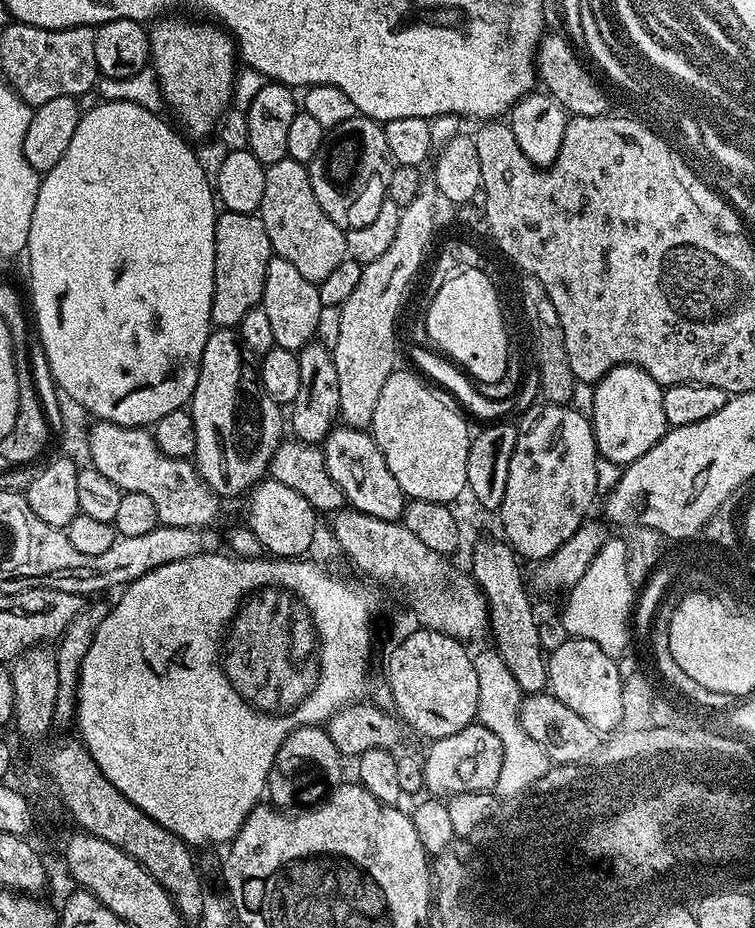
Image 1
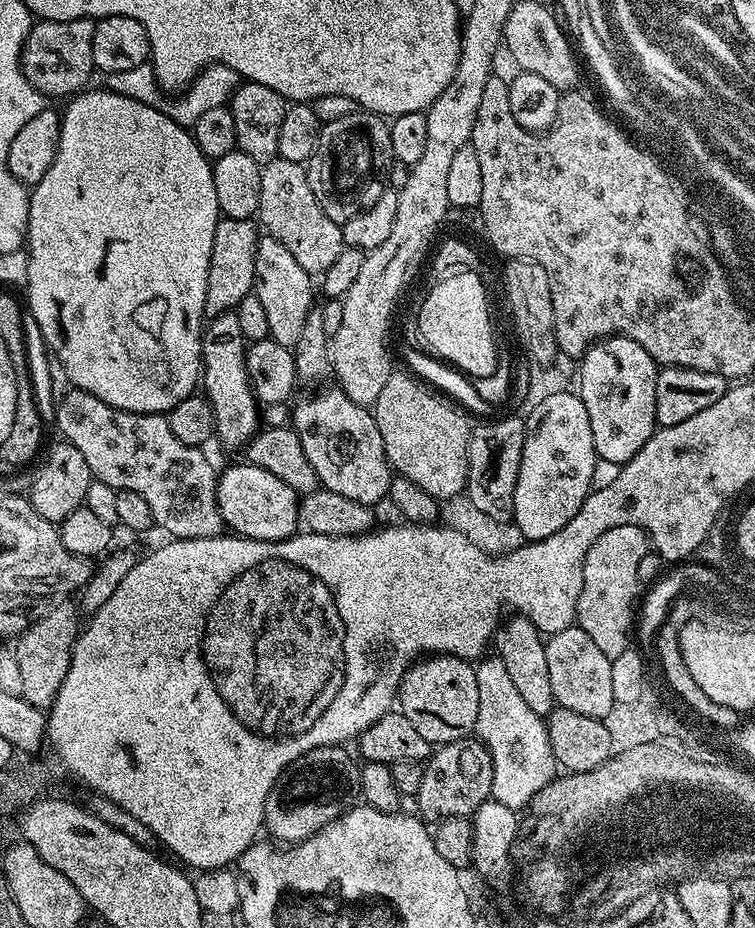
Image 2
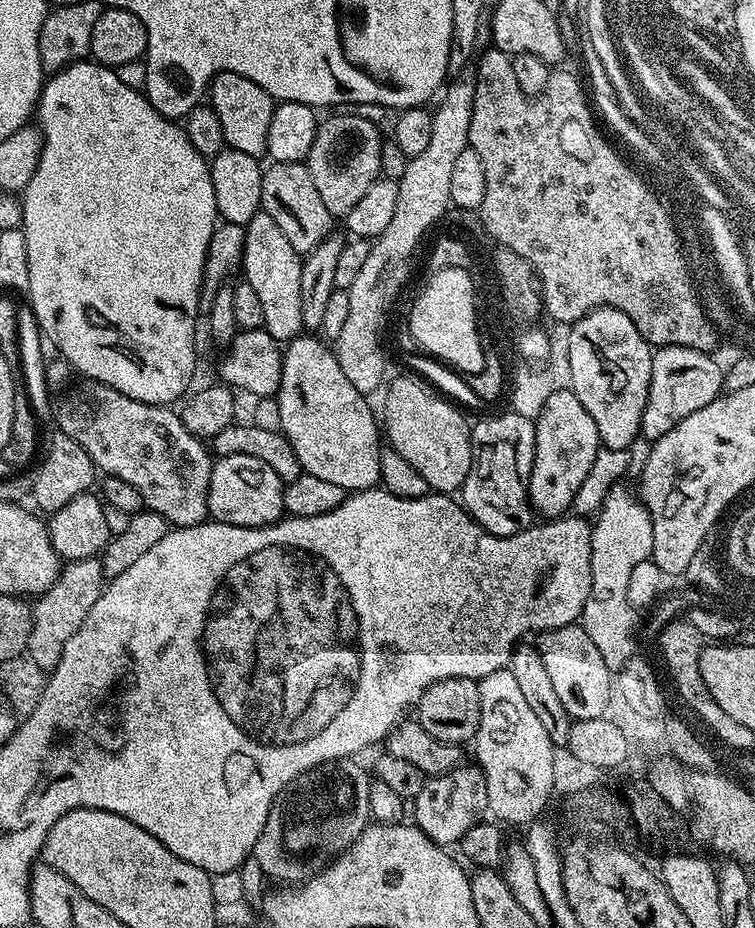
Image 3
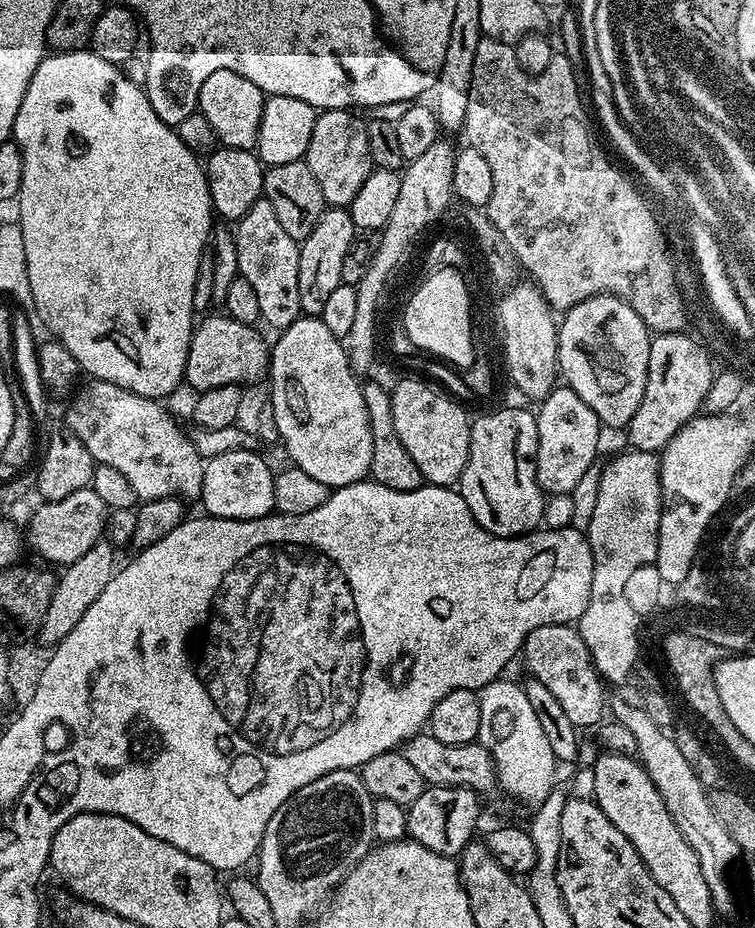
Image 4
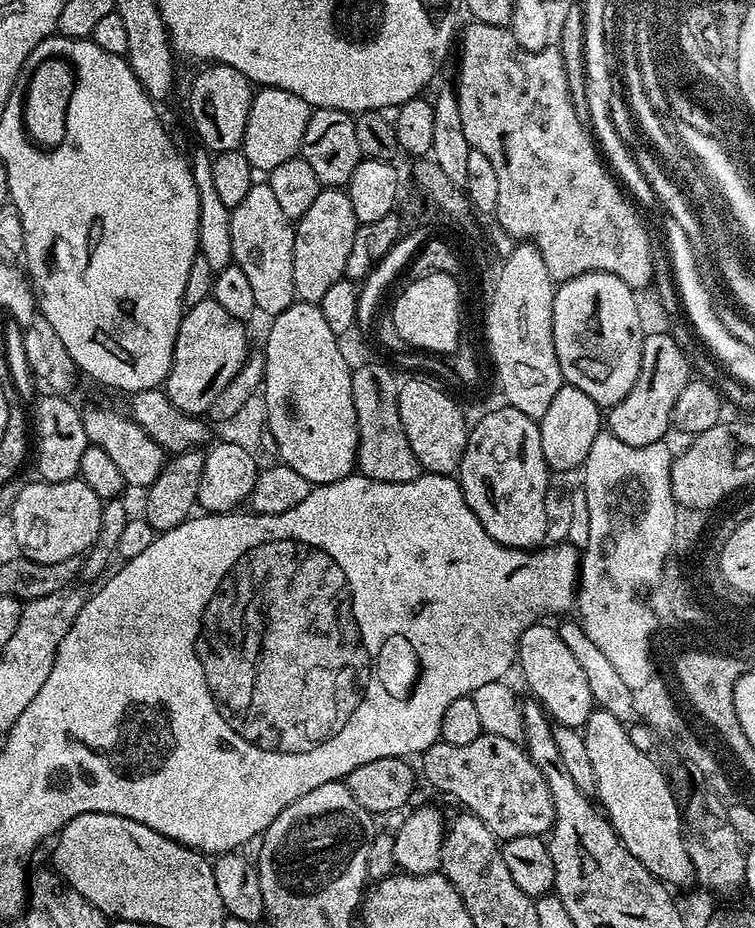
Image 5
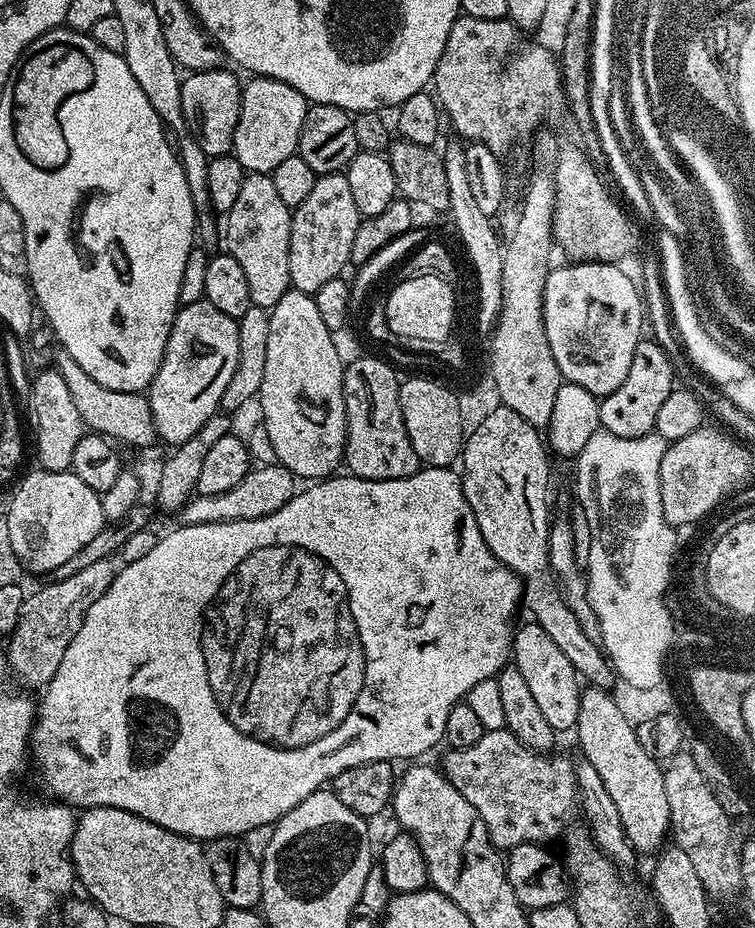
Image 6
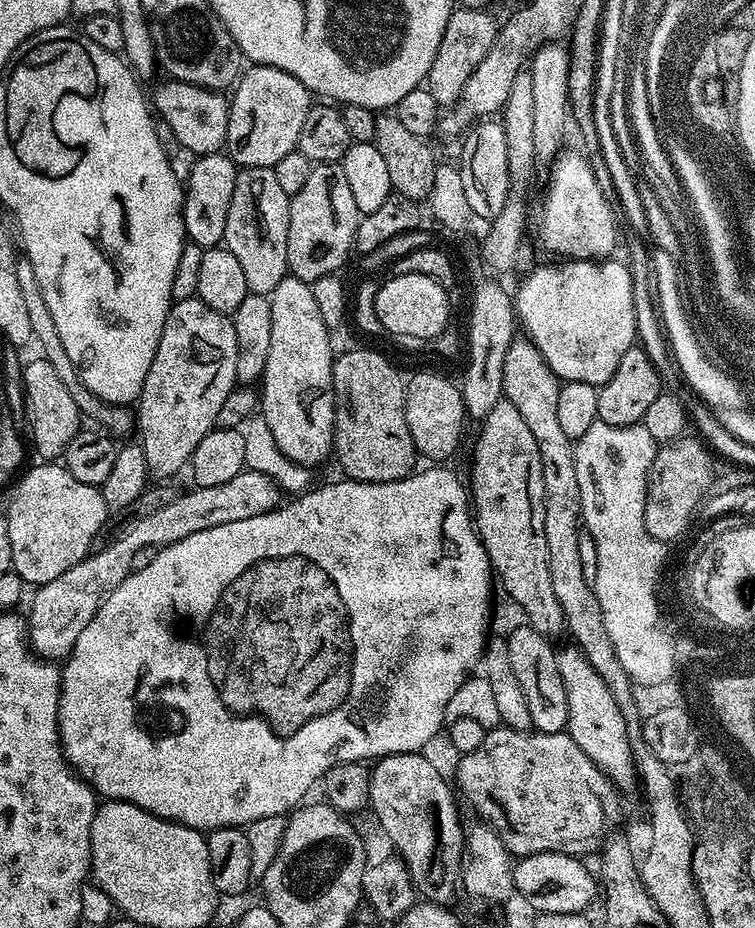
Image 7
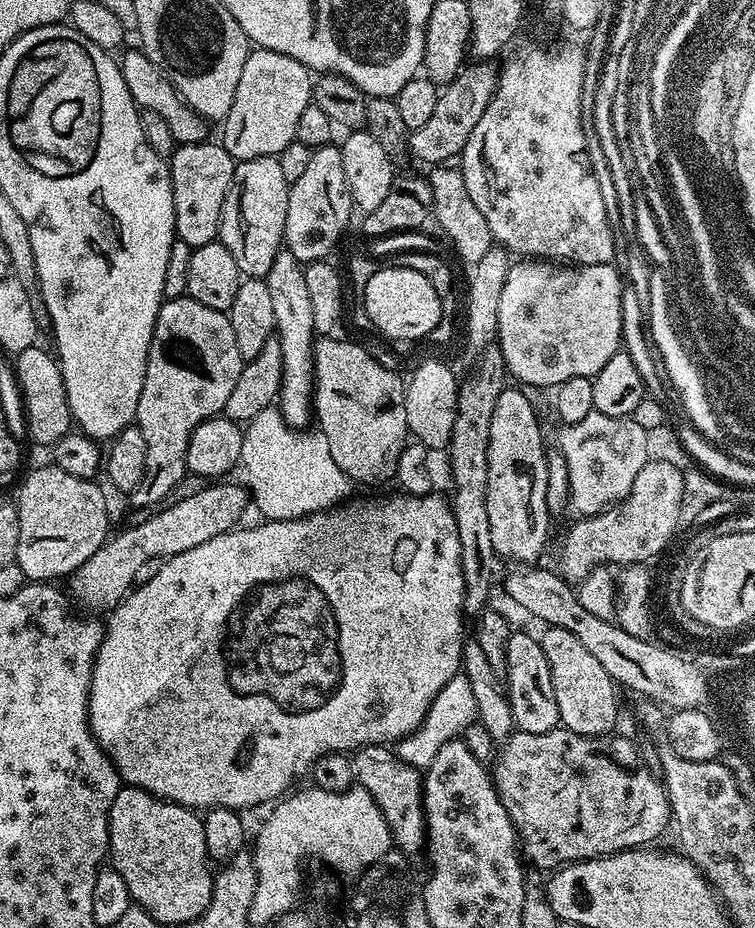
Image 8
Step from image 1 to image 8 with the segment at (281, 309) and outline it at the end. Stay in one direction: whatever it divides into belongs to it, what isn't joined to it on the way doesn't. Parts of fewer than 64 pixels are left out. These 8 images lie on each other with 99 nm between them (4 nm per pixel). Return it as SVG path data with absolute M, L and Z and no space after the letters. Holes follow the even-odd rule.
M275 156L250 158L237 163L222 206L218 239L230 254L234 254L241 277L267 277L274 258L284 248L289 187L286 178L282 178L282 166Z

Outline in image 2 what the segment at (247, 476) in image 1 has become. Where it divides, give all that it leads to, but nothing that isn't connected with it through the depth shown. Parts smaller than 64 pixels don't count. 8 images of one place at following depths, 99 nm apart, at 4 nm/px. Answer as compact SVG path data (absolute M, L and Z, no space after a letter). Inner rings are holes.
M235 311L213 316L207 321L200 342L202 392L214 410L215 439L228 448L243 449L261 427L261 405L256 399L246 370L246 341Z

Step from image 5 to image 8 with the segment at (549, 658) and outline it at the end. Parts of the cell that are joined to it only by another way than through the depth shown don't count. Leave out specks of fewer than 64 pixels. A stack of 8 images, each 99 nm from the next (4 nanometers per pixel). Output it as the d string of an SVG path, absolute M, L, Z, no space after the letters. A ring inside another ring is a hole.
M513 631L506 646L506 666L508 667L506 695L515 727L526 734L546 734L558 727L560 724L558 698L554 698L554 682L550 682L550 662L546 662L546 654L542 650L540 642L530 633Z

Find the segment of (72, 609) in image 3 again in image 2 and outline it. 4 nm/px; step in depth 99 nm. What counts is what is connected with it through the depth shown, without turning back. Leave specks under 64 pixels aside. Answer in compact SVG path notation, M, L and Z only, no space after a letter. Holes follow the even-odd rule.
M68 602L56 605L42 618L37 617L15 641L24 690L28 694L28 702L35 708L46 710L52 706L69 670L73 646L80 633L80 614L77 607L73 606Z

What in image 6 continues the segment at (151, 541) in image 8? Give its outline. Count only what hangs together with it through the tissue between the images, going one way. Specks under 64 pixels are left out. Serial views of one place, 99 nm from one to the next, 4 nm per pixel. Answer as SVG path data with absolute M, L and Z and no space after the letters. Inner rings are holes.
M264 462L248 471L246 478L242 478L242 482L234 486L234 490L226 490L222 494L213 496L193 495L179 510L179 523L181 525L213 524L227 520L266 518L266 514L274 514L274 510L282 510L282 506L286 506L286 502L290 502L297 491L298 480L290 469L279 462ZM115 559L99 560L94 562L94 566L86 566L86 570L78 570L78 574L71 578L45 583L25 599L16 628L6 640L8 666L15 679L17 676L22 683L37 690L43 689L52 681L62 662L62 654L66 654L66 646L74 642L74 634L78 634L78 626L82 626L86 618L86 610L90 610L90 606L94 606L94 602L106 594L117 571Z

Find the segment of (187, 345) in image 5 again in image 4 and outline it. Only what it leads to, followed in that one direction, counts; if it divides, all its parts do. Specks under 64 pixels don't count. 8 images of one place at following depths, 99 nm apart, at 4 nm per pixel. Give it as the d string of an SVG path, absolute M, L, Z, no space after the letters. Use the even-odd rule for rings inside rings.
M208 314L204 320L195 325L190 342L190 350L186 358L184 378L187 387L196 388L197 393L205 392L227 384L247 385L261 379L270 368L270 344L256 333L251 324L243 324L232 320L227 314L212 316Z

